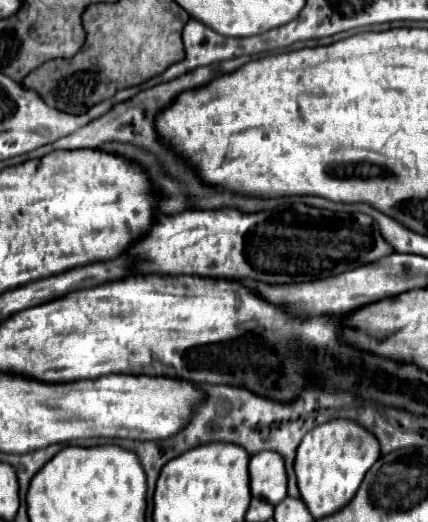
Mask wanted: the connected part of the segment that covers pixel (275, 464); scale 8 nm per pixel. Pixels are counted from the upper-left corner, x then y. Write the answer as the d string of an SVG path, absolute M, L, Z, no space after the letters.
M275 451L257 453L249 461L251 495L277 505L287 495L285 459Z

